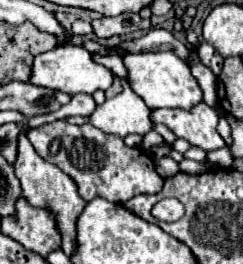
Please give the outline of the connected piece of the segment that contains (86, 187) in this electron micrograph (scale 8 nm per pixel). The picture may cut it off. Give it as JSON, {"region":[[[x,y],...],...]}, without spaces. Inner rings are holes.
{"region":[[[54,121],[36,129],[28,129],[26,137],[44,161],[54,163],[76,181],[80,195],[86,201],[102,197],[112,203],[124,203],[138,193],[160,193],[164,185],[148,153],[144,153],[140,147],[126,147],[122,137],[104,133],[94,125],[70,125],[66,121]]]}

